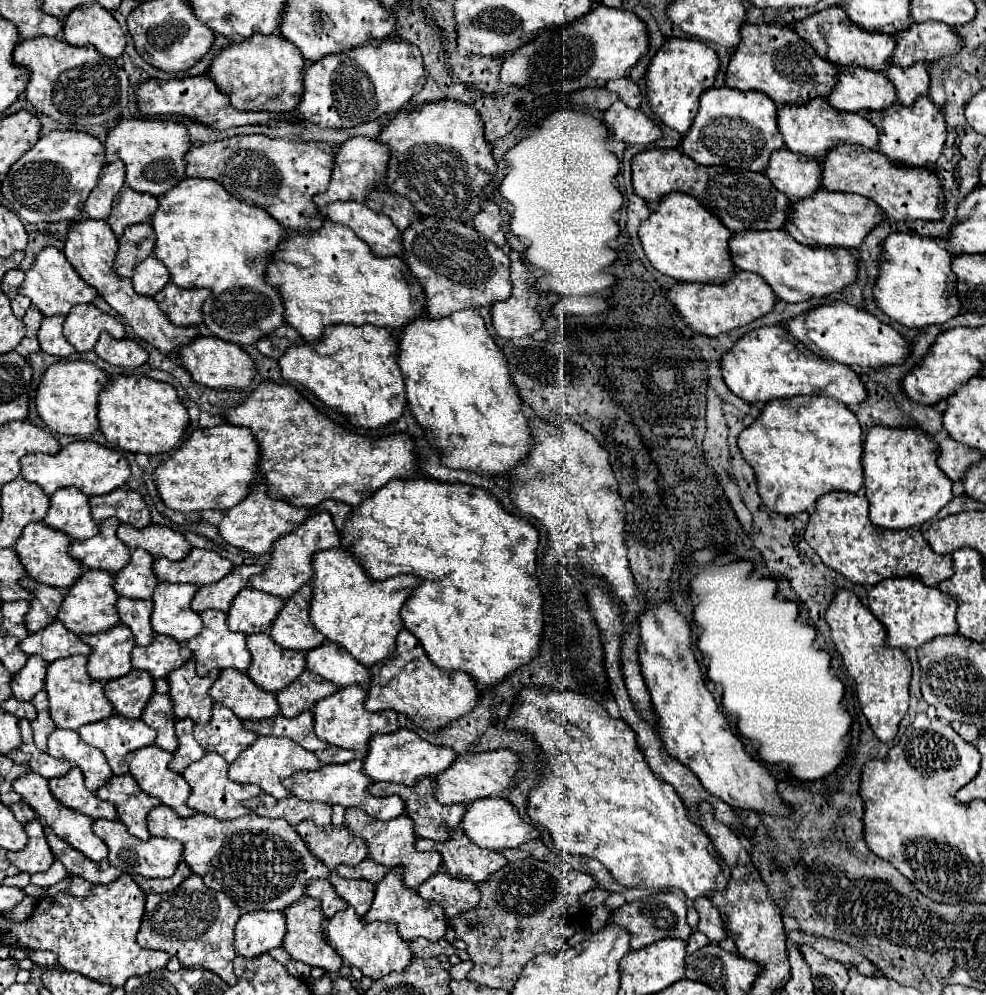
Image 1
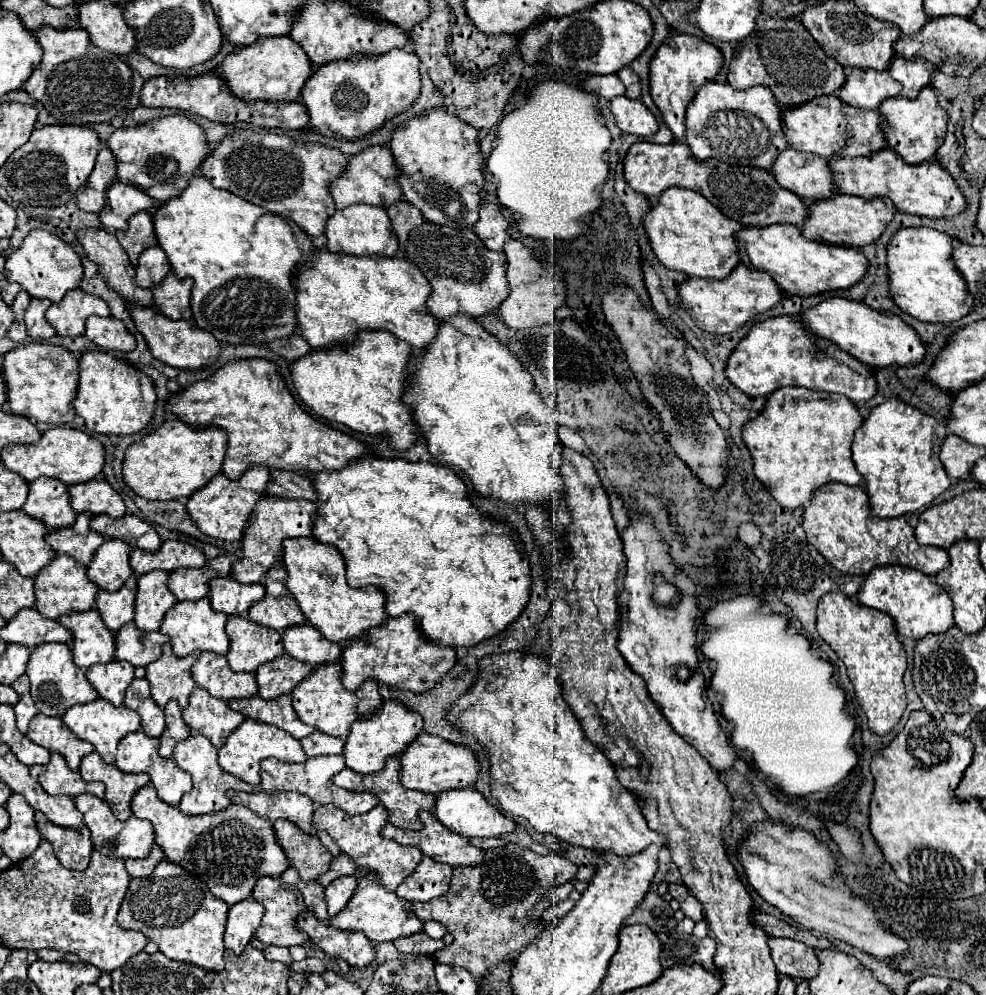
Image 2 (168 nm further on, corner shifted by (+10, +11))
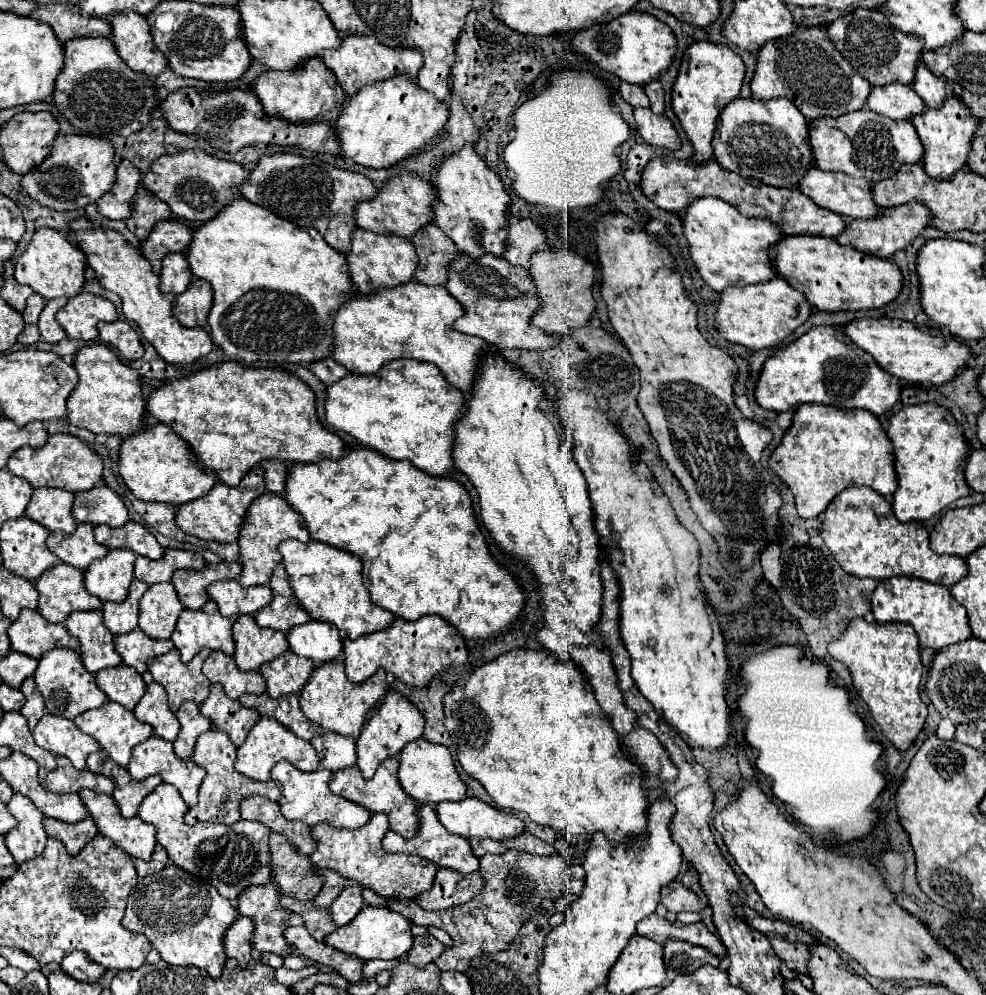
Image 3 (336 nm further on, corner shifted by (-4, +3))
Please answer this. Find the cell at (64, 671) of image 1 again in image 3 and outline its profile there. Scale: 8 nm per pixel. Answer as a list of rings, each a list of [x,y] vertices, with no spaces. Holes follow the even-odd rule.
[[[50,650],[40,658],[38,670],[34,674],[36,680],[36,688],[40,690],[40,694],[44,696],[46,702],[46,710],[50,714],[74,720],[76,716],[80,716],[82,712],[90,710],[90,708],[98,708],[106,702],[106,694],[96,686],[94,674],[86,672],[82,658],[76,650]]]

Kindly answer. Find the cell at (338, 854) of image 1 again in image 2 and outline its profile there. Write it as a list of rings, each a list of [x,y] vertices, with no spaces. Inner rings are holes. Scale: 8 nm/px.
[[[274,820],[274,830],[280,846],[288,854],[292,866],[300,872],[302,880],[318,878],[332,864],[334,856],[322,846],[318,836],[300,832],[290,820]]]

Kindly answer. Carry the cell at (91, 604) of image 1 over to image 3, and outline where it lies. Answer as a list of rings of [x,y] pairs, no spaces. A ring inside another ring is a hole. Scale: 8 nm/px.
[[[62,562],[48,568],[34,582],[34,586],[36,586],[38,594],[40,594],[38,612],[50,622],[64,622],[70,616],[70,612],[74,612],[74,610],[100,610],[102,608],[102,602],[84,588],[84,574],[78,568],[62,564]]]

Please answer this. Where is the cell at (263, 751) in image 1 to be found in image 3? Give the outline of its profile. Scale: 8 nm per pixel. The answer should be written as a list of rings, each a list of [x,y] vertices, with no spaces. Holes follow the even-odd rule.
[[[262,716],[252,730],[248,732],[246,742],[238,748],[238,758],[236,758],[236,770],[252,780],[260,780],[266,782],[270,780],[270,770],[280,762],[280,760],[288,760],[292,766],[300,768],[302,772],[312,772],[318,770],[320,766],[320,758],[318,752],[314,750],[314,746],[298,736],[294,736],[294,732],[290,732],[286,726],[278,724],[278,720],[272,720],[268,716]]]

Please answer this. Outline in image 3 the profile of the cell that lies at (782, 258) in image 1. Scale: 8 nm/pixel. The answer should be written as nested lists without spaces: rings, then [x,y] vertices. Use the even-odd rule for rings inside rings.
[[[784,236],[776,246],[774,268],[778,276],[800,290],[822,312],[872,310],[890,304],[902,290],[902,272],[890,260],[882,260],[824,236]]]

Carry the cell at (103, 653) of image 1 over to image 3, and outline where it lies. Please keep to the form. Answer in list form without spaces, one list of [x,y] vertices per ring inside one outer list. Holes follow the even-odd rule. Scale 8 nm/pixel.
[[[82,610],[72,612],[66,618],[66,628],[70,636],[80,642],[80,656],[88,672],[98,672],[102,668],[110,668],[122,662],[118,652],[114,650],[114,636],[102,622],[100,610]]]

